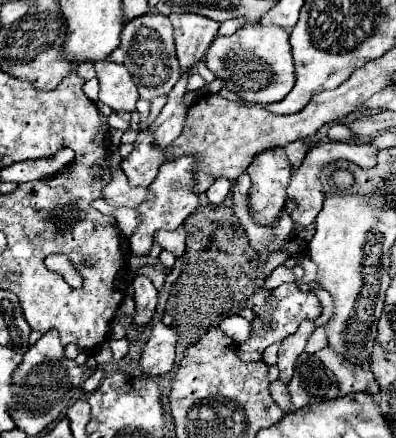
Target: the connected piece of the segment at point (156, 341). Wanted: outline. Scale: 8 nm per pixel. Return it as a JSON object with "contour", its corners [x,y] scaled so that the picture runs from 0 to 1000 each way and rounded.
{"contour":[[[447,589],[439,610],[417,639],[414,658],[399,667],[399,694],[386,724],[384,767],[364,790],[354,840],[379,858],[419,854],[439,836],[439,790],[444,790],[444,758],[424,749],[407,733],[414,703],[434,658],[460,616],[462,591]]]}

